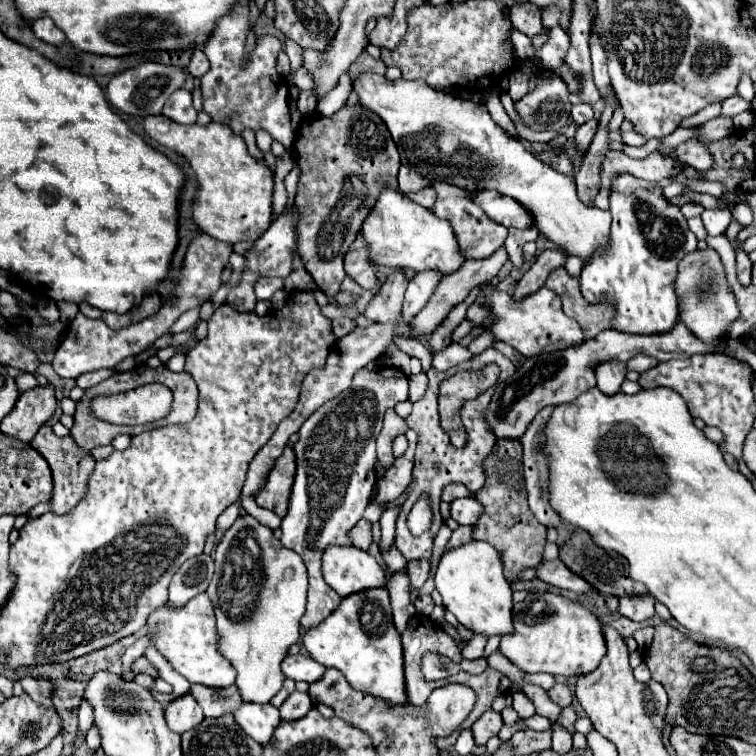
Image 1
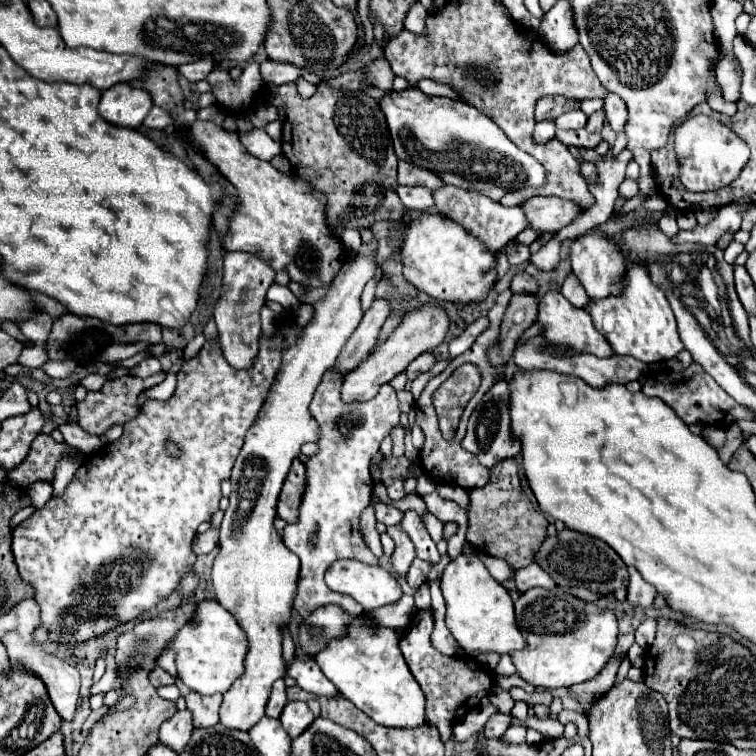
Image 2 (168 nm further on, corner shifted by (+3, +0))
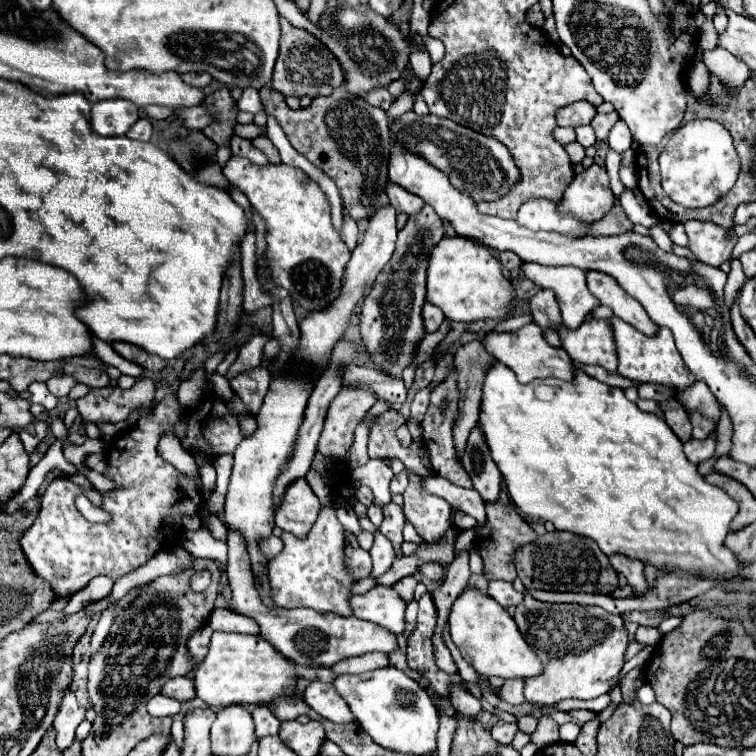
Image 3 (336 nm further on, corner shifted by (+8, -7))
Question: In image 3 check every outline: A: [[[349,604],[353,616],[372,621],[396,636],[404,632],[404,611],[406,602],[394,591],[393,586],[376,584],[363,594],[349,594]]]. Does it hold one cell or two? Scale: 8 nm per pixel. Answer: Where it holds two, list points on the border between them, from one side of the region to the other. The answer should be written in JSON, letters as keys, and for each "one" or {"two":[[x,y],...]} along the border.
{"A":"one"}

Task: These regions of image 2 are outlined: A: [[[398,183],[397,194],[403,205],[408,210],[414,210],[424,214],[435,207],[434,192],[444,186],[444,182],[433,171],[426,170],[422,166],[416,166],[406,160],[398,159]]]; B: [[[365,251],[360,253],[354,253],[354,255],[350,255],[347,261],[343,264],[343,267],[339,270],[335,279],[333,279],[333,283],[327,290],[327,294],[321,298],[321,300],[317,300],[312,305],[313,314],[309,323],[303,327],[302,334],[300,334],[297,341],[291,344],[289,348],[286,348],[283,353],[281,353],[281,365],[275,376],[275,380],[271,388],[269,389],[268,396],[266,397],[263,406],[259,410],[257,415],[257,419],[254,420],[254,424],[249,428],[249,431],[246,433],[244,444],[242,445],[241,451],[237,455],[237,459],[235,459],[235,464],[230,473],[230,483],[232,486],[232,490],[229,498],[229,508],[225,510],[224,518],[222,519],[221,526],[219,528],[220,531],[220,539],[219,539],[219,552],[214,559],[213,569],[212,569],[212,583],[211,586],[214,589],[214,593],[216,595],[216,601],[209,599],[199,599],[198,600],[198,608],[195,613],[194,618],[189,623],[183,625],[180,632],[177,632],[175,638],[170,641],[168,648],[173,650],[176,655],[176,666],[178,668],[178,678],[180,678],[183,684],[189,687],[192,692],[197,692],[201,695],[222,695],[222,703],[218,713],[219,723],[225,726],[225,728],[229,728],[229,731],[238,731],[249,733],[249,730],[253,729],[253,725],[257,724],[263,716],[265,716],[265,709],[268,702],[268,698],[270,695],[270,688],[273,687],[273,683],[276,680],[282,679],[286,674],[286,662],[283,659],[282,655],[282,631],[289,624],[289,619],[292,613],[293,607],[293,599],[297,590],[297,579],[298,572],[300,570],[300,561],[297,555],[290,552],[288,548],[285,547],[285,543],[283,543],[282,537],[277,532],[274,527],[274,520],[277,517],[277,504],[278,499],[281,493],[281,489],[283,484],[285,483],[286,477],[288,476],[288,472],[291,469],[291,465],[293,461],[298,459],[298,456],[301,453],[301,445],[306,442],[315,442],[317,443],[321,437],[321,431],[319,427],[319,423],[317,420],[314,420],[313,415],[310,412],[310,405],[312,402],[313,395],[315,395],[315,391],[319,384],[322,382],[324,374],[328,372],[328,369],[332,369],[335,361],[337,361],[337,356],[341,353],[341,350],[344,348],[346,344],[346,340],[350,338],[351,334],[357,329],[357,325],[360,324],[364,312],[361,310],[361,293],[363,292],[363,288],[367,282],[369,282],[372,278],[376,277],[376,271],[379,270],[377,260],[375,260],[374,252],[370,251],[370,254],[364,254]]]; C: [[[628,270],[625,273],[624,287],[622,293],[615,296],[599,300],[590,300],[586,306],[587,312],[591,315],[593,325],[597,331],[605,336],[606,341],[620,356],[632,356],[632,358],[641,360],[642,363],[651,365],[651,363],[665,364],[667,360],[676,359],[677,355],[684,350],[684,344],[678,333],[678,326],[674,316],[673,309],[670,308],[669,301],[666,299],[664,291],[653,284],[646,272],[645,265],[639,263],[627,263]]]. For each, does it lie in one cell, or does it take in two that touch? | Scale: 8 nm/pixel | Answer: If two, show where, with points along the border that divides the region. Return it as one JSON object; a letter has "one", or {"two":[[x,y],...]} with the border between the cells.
{"A":{"two":[[400,185],[421,185],[433,193]]},"B":{"two":[[216,601],[234,617],[245,632],[248,641],[244,658],[244,672],[221,694]]},"C":"one"}

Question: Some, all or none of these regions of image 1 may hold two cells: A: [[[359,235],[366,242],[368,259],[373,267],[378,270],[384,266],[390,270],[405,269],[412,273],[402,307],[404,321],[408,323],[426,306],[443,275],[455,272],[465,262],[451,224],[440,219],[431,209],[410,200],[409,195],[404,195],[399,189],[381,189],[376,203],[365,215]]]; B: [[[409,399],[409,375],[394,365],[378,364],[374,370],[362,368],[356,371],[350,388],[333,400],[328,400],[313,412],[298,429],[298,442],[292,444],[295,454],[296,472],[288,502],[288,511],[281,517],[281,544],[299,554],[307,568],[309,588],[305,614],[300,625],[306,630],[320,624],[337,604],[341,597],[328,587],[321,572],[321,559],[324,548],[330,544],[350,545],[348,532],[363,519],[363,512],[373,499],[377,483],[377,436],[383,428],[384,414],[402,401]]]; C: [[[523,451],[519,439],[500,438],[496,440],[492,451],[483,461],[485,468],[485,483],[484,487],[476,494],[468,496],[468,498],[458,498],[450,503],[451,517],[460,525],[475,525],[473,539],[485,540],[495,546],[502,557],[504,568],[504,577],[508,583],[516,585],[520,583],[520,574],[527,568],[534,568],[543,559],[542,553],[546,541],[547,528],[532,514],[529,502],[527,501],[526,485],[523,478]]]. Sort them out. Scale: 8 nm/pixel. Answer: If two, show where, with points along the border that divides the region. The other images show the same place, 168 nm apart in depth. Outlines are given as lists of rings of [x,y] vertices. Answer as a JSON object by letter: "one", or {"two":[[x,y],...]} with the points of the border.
{"A":{"two":[[411,272],[423,269],[437,269],[442,275]]},"B":"one","C":{"two":[[473,495],[483,506],[483,512],[475,524]]}}

